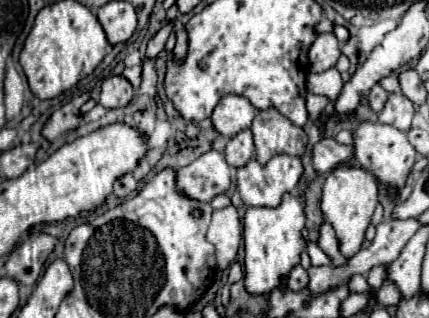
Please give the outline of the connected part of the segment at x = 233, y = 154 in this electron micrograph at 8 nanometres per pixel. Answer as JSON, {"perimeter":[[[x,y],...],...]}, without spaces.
{"perimeter":[[[244,129],[230,139],[224,155],[226,155],[226,161],[230,167],[234,167],[234,169],[244,167],[254,155],[254,141],[252,141],[250,129]]]}

